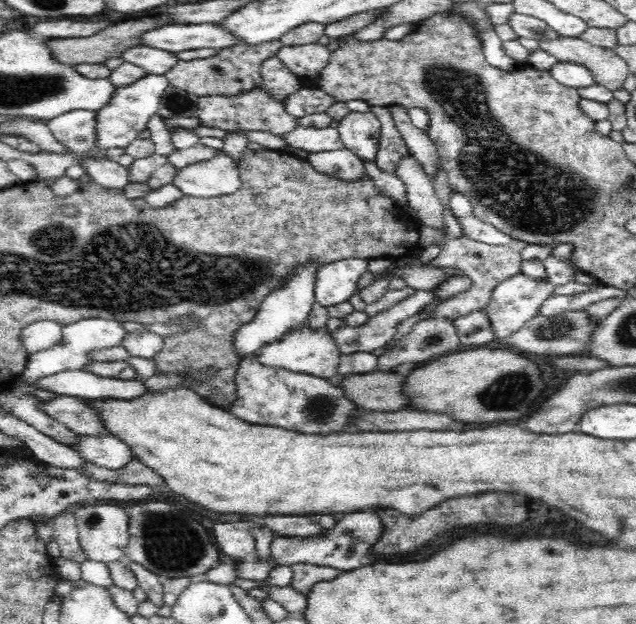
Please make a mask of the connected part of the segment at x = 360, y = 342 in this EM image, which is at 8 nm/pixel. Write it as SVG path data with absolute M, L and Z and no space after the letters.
M416 290L415 294L398 302L379 314L369 316L365 324L356 327L332 328L331 335L343 355L357 352L371 353L375 348L385 347L395 336L397 325L436 301L433 290Z

